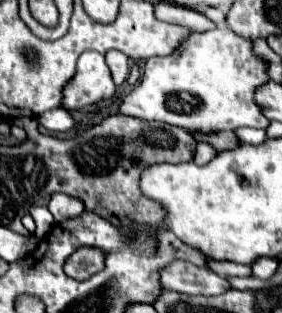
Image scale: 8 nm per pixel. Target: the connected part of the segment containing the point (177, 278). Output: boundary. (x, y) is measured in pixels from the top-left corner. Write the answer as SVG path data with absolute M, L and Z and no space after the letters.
M174 258L160 270L160 284L166 290L200 296L216 296L230 290L228 280L220 278L204 266L196 266L180 258Z

